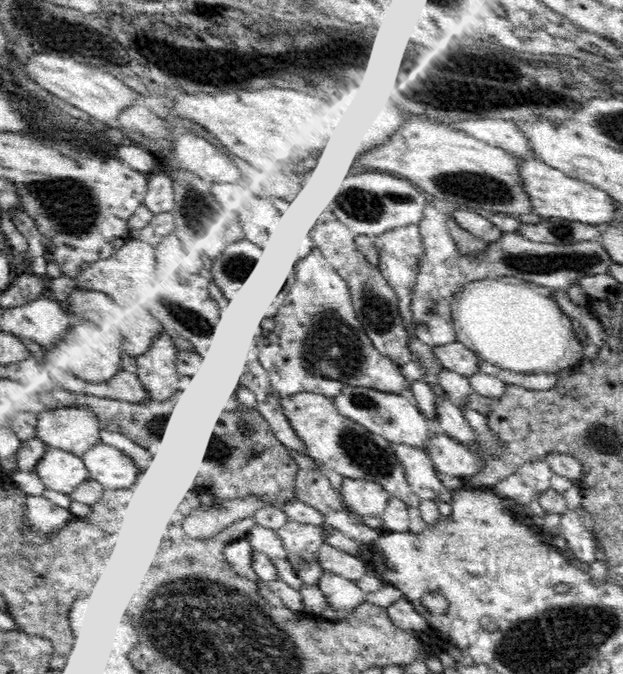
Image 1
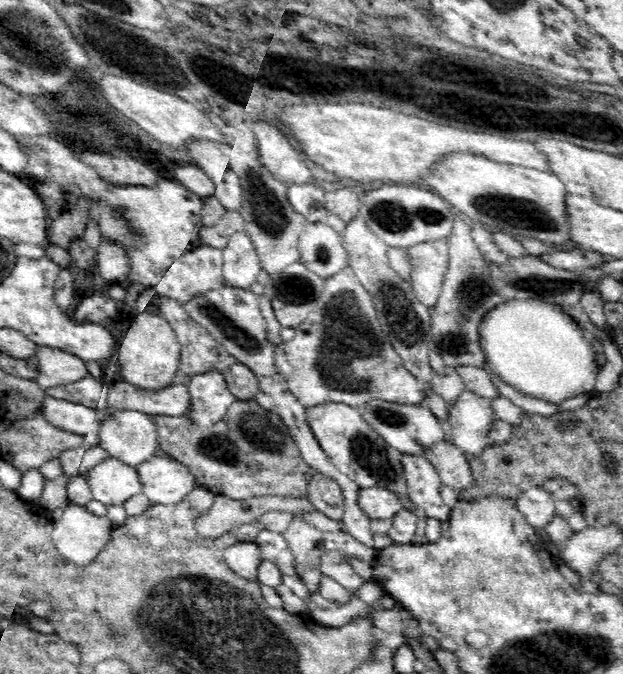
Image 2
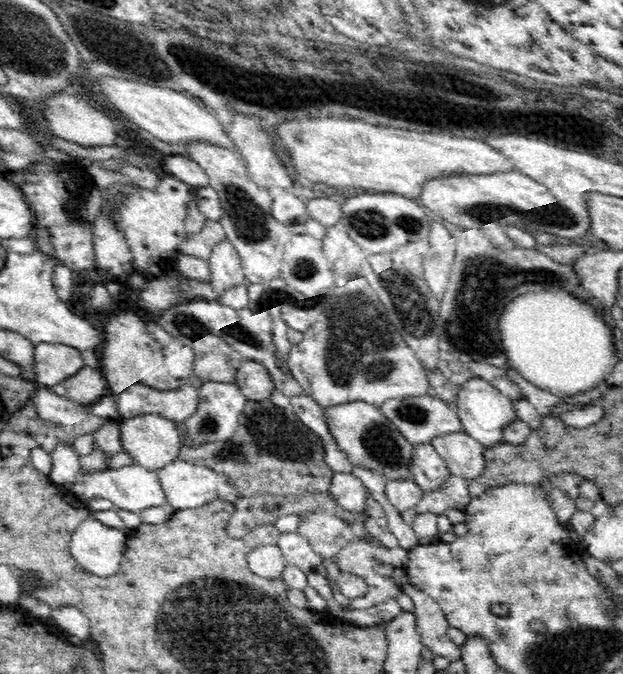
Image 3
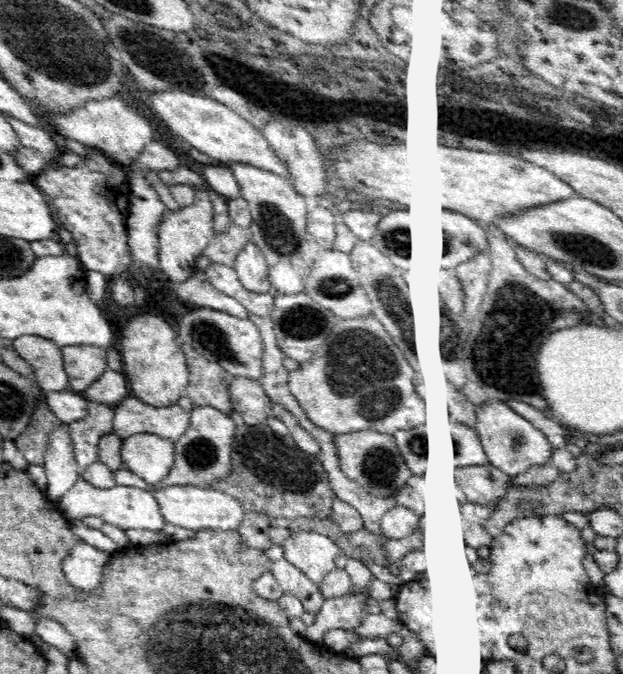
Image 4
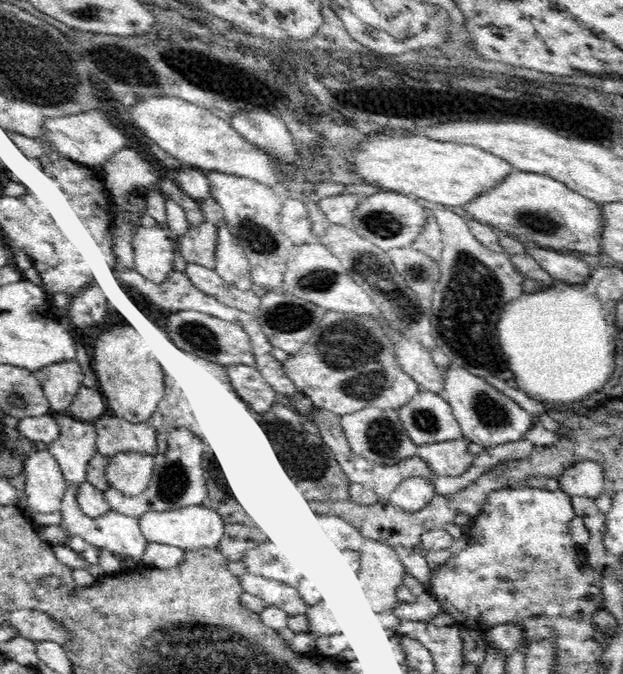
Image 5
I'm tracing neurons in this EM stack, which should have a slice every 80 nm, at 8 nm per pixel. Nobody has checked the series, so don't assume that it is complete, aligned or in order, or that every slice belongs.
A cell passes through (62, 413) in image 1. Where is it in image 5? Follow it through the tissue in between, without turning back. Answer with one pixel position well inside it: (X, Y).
(130, 472)

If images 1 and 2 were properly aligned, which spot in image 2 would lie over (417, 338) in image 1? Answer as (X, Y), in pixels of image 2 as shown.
(442, 359)

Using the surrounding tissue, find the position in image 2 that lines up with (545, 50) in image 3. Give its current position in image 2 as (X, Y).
(571, 46)

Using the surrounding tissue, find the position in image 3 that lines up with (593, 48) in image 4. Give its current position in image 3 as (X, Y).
(518, 22)

